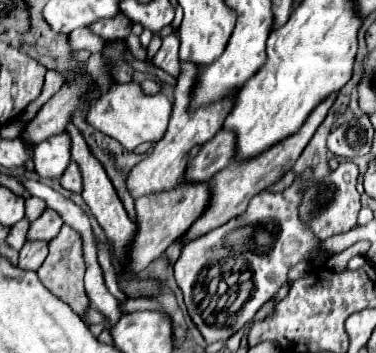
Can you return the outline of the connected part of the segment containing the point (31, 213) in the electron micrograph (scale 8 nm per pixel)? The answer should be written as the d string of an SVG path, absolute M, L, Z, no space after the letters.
M28 198L26 200L26 218L28 218L28 222L34 222L44 210L46 210L44 200L40 200L40 198Z

